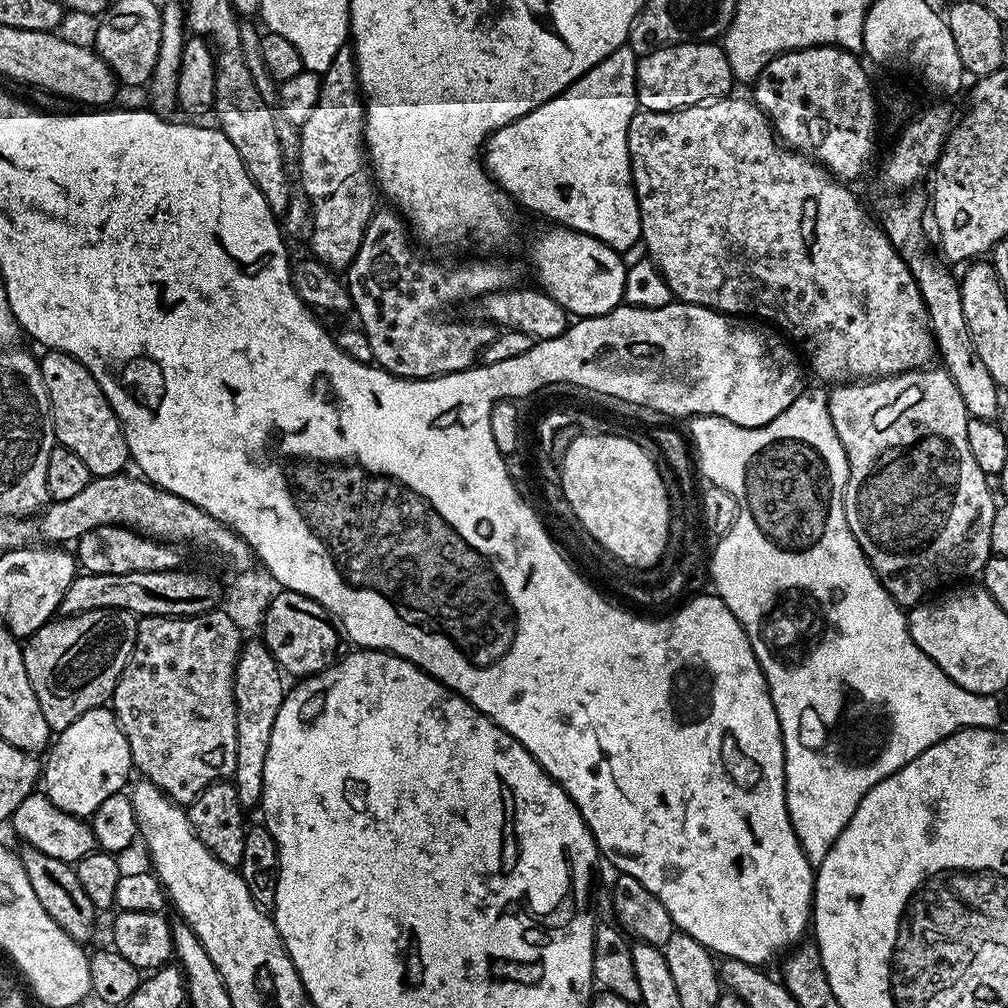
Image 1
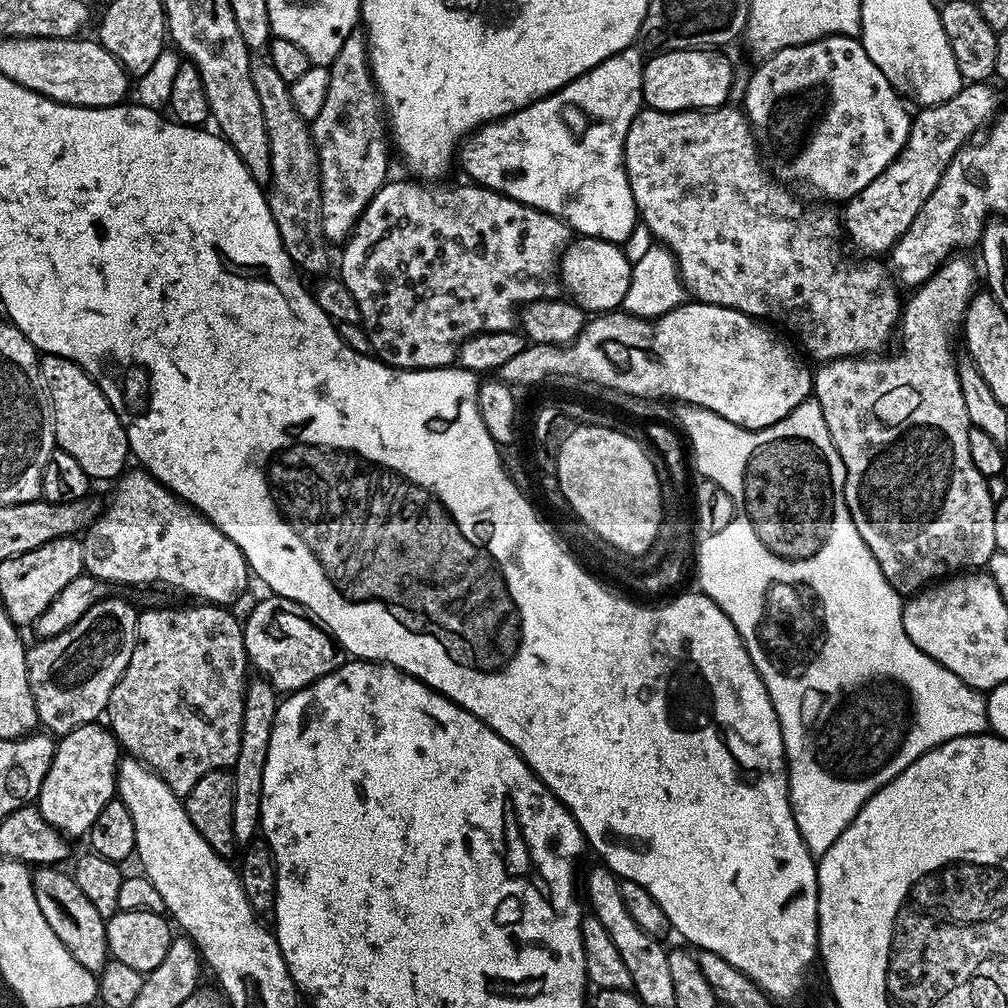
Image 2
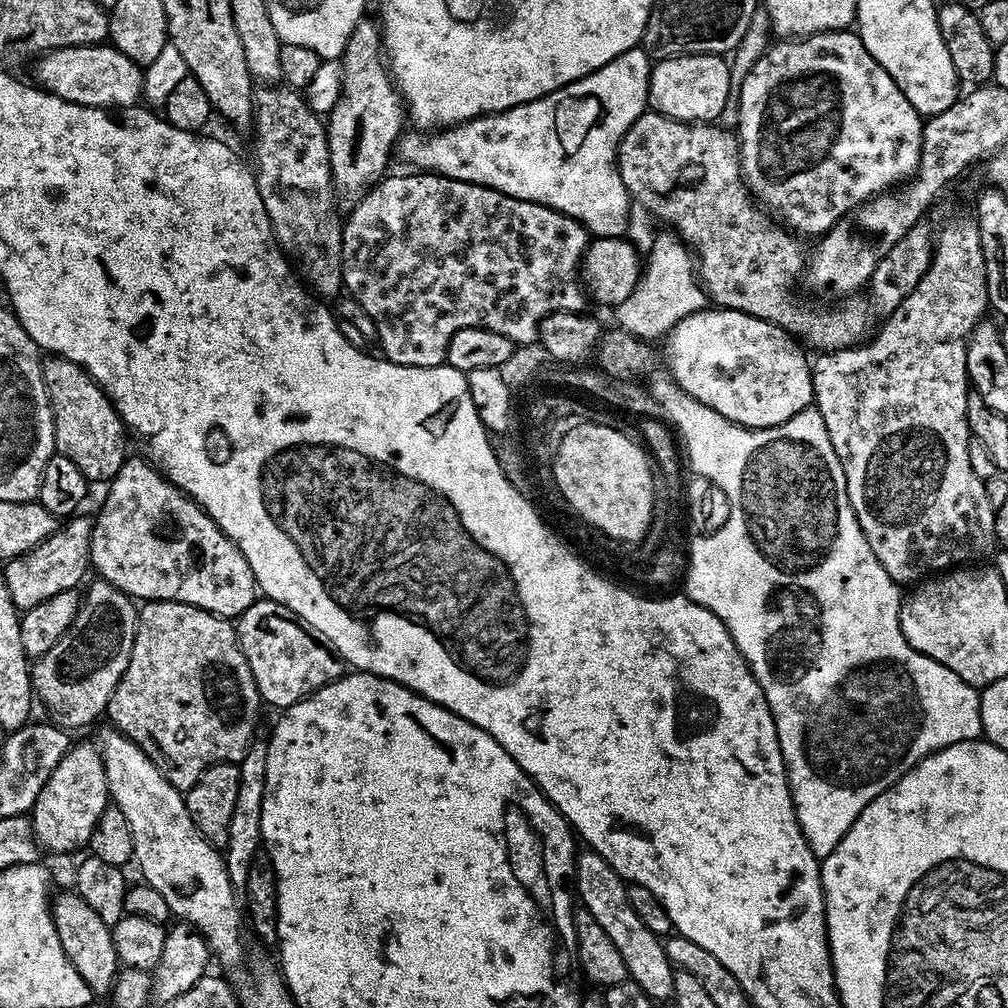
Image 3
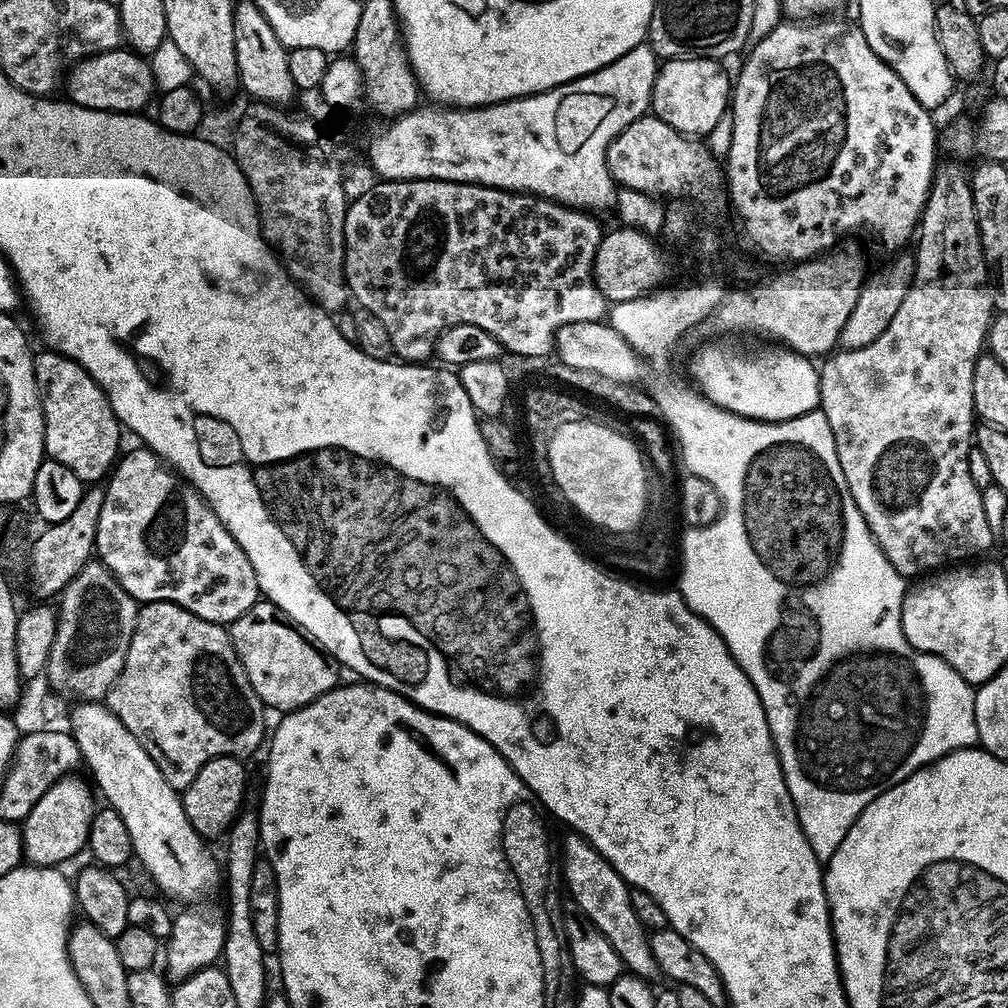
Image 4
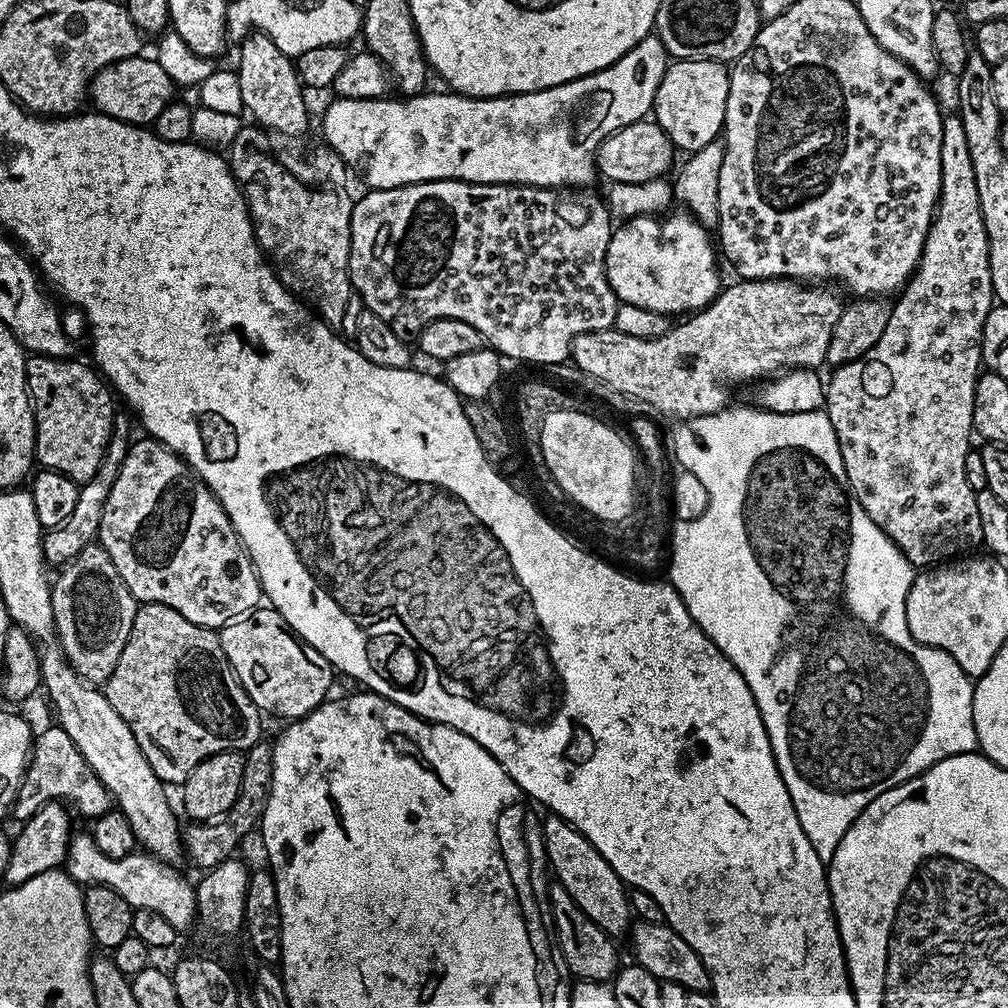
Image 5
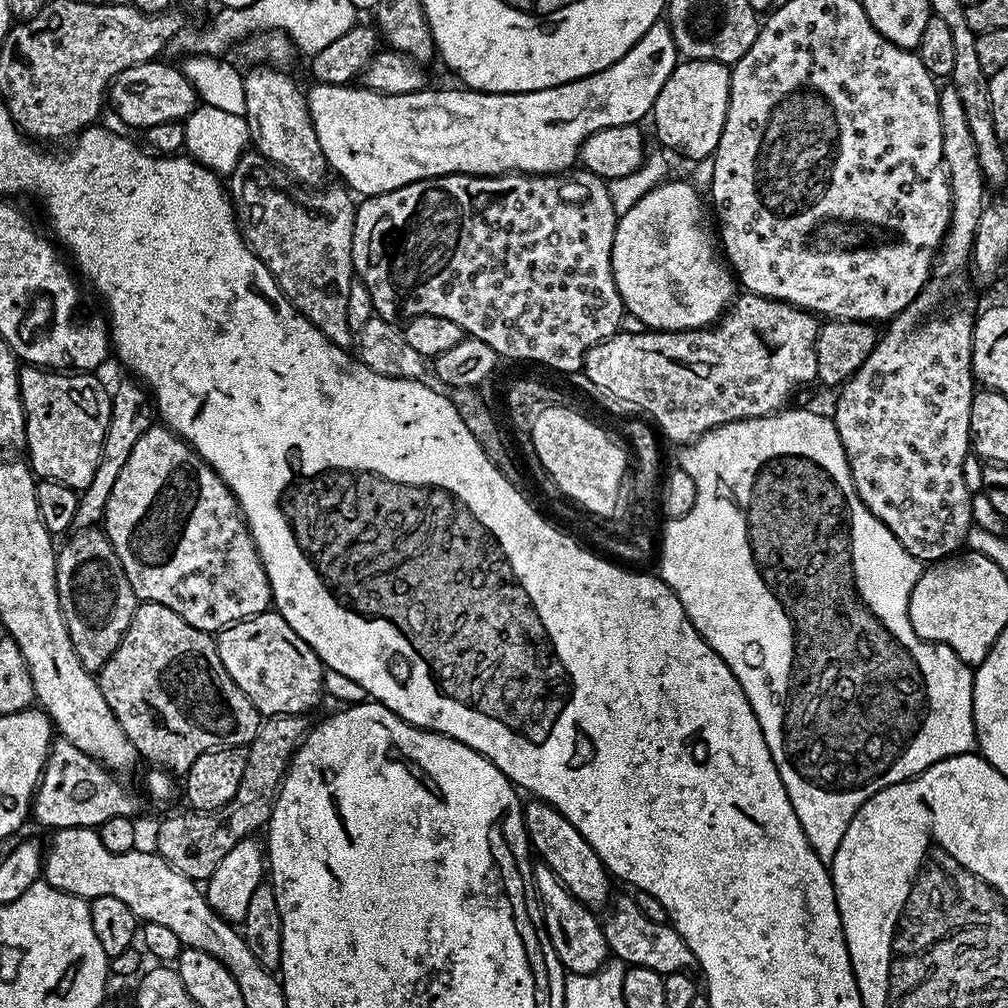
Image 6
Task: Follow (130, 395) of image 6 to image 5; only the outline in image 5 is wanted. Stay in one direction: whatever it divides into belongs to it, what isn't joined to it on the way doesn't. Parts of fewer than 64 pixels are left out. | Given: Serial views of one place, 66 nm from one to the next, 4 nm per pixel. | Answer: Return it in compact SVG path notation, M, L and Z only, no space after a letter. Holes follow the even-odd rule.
M117 415L112 425L112 437L108 440L102 462L98 466L98 470L94 470L94 478L79 485L78 502L74 502L74 510L71 512L70 518L66 518L66 522L62 522L56 528L49 528L43 533L44 559L49 565L69 564L85 546L97 539L102 522L102 510L106 506L106 498L110 498L114 478L118 478L118 474L122 470L122 462L126 458L129 447L128 420L124 416Z

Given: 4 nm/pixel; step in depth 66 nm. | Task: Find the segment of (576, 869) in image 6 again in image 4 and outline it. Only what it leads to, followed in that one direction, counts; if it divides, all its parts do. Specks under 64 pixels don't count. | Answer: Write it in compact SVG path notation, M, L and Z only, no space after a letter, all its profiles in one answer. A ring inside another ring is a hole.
M568 834L564 845L561 848L559 845L558 860L562 865L562 880L563 883L565 880L568 886L569 897L581 906L590 920L602 930L602 934L609 939L614 950L618 951L625 969L649 982L658 980L661 977L660 967L650 948L649 933L638 920L630 903L631 887L614 870L614 866L610 866L607 858L579 834Z

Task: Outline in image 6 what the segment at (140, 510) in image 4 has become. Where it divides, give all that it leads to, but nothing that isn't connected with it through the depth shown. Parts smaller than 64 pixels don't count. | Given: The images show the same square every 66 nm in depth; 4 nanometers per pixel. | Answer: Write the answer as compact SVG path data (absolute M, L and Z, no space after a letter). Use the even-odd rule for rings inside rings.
M153 426L146 430L146 434L142 434L142 438L138 438L133 452L130 453L130 459L127 460L126 466L122 466L122 474L118 474L118 482L114 482L114 490L110 490L110 502L106 502L102 527L122 562L122 570L126 570L126 578L134 590L137 601L166 606L170 610L174 610L174 614L178 614L183 620L190 622L190 626L209 634L219 633L220 629L228 627L230 624L237 624L238 621L245 620L248 616L257 616L269 611L272 604L272 591L268 575L260 561L256 544L252 540L248 521L245 520L244 513L241 512L234 494L224 485L220 475L171 428Z

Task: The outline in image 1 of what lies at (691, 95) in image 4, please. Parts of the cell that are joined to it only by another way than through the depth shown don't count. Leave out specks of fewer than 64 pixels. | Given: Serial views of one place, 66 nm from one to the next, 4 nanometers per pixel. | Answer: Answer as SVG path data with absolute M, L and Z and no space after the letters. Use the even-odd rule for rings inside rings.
M697 42L694 44L668 44L665 48L656 48L650 54L639 57L636 62L636 103L643 111L646 112L673 112L679 108L688 108L691 104L702 104L710 100L719 100L727 97L728 92L734 85L734 77L730 70L730 62L728 56L724 52L723 47L716 42Z

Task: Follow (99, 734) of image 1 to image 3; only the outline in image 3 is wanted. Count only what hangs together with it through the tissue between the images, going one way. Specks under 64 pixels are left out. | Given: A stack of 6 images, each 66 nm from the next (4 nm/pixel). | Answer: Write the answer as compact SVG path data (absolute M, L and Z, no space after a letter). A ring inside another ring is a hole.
M73 743L68 753L58 762L54 774L48 776L46 786L42 786L42 794L34 802L30 813L32 822L32 835L35 836L37 844L41 849L52 852L76 852L87 845L90 834L94 830L94 822L98 822L98 814L110 807L108 795L108 783L104 773L104 763L100 757L100 749L95 743L76 744Z

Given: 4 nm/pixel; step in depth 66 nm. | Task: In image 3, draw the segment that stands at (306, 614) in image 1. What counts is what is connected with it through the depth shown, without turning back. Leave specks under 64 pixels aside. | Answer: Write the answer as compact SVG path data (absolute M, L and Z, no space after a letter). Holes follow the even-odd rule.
M256 599L238 618L236 636L240 639L240 649L250 666L250 674L254 674L254 682L256 689L260 692L261 701L265 705L273 704L276 710L283 710L289 708L291 704L297 704L311 692L316 692L322 686L345 675L346 661L337 654L336 649L320 633L314 630L314 626L310 626L306 618L294 614L294 610L273 600Z

